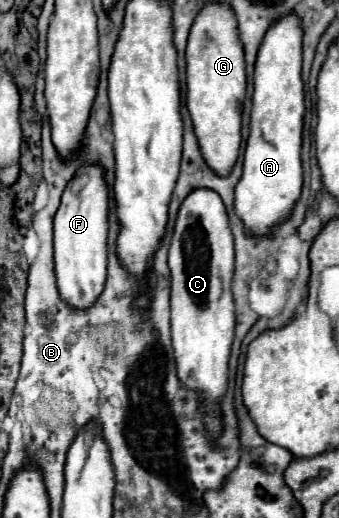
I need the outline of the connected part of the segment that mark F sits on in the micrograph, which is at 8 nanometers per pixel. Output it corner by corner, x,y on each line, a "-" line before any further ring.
98,165
82,167
62,195
60,209
54,217
54,271
56,285
62,301
78,311
88,309
104,291
106,283
106,237
108,237
108,187
104,183
104,171

